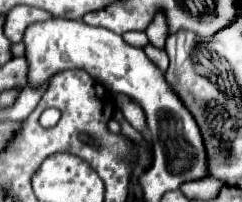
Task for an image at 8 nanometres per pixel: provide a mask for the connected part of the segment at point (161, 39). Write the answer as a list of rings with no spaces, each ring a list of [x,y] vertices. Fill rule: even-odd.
[[[157,16],[151,26],[147,28],[147,36],[149,36],[149,42],[155,46],[155,48],[165,48],[165,40],[167,40],[167,26],[165,26],[165,18],[163,16]]]

